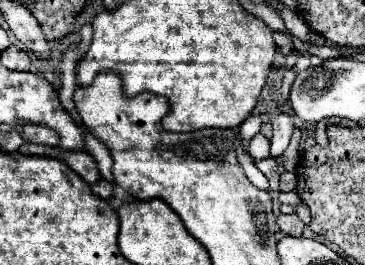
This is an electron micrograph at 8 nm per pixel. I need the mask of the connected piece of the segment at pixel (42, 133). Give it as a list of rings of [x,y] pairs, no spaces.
[[[28,124],[24,126],[24,138],[28,142],[34,142],[34,144],[46,144],[46,146],[58,146],[58,140],[60,136],[46,128],[46,126],[40,126],[40,124]]]

